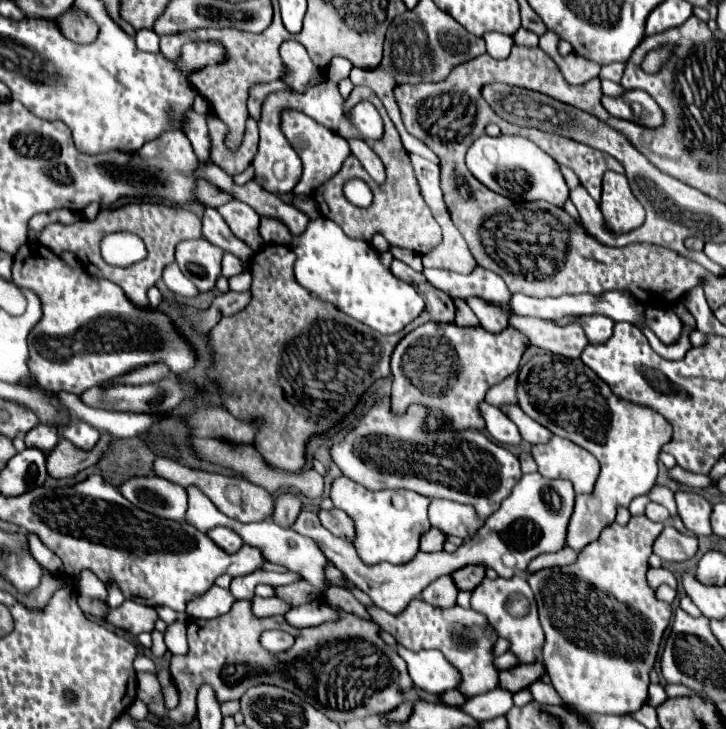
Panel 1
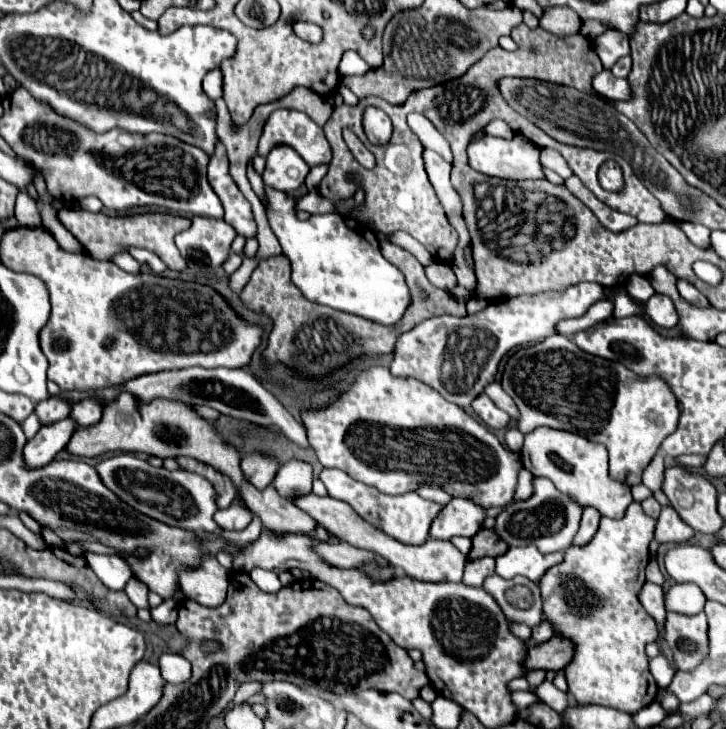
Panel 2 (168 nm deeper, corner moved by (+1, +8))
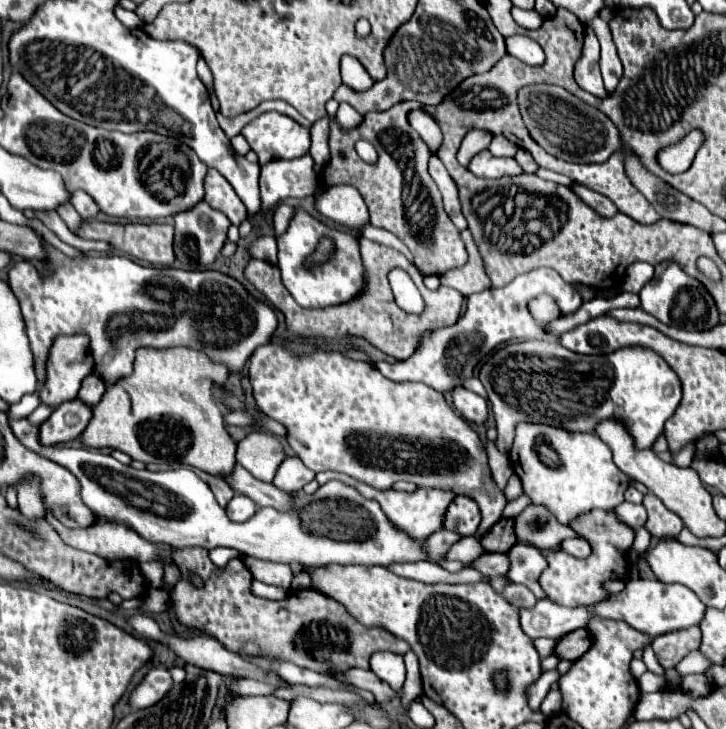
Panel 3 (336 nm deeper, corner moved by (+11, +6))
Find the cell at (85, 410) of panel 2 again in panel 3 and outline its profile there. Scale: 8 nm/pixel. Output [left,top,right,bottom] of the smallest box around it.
[79,371,105,407]

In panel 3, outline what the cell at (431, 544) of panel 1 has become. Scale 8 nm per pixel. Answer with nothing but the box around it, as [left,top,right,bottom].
[443,495,481,535]

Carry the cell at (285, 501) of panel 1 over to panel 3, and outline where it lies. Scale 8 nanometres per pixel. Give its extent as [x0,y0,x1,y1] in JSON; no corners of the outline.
[273,457,315,493]

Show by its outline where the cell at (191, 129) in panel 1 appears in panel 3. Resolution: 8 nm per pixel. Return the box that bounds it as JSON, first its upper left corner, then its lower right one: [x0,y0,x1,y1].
[205,169,247,225]

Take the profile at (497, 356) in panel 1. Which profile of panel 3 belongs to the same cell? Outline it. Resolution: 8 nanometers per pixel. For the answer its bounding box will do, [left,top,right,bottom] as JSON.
[375,269,583,393]

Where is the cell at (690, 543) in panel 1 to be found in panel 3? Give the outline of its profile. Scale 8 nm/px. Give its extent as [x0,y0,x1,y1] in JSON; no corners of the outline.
[643,493,683,539]

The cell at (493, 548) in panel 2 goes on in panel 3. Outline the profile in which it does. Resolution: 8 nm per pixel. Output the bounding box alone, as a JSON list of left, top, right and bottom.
[481,519,515,553]

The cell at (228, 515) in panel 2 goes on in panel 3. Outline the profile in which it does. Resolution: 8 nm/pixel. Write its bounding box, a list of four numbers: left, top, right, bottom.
[227,495,257,521]

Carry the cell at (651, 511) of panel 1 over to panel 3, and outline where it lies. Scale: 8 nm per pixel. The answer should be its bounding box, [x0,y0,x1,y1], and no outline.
[613,501,647,529]

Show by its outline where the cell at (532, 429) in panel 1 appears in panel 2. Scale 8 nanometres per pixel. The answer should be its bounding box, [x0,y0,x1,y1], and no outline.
[485,383,519,421]

